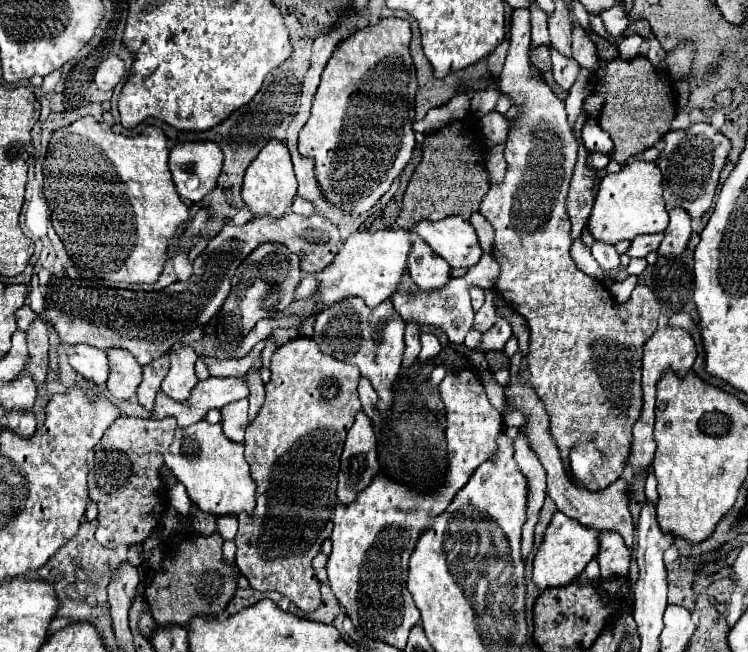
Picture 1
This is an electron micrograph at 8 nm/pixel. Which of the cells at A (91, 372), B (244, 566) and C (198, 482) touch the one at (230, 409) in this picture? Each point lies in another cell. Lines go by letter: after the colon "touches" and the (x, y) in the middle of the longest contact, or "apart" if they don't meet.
A: apart
B: touches (244, 433)
C: touches (227, 436)

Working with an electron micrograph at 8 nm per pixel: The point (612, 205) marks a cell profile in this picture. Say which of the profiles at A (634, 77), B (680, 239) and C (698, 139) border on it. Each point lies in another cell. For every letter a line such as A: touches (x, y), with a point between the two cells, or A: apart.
A: touches (633, 158)
B: touches (668, 222)
C: touches (661, 185)

